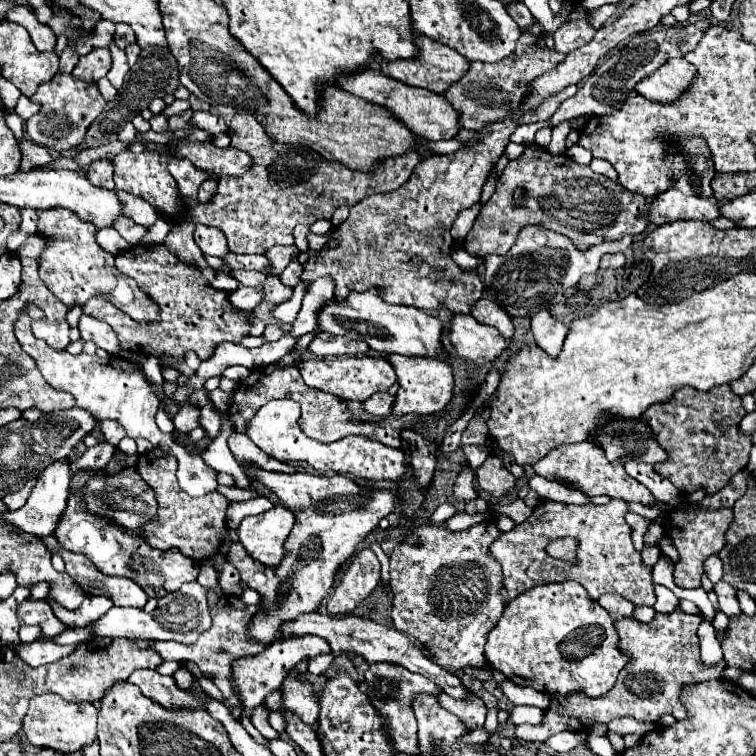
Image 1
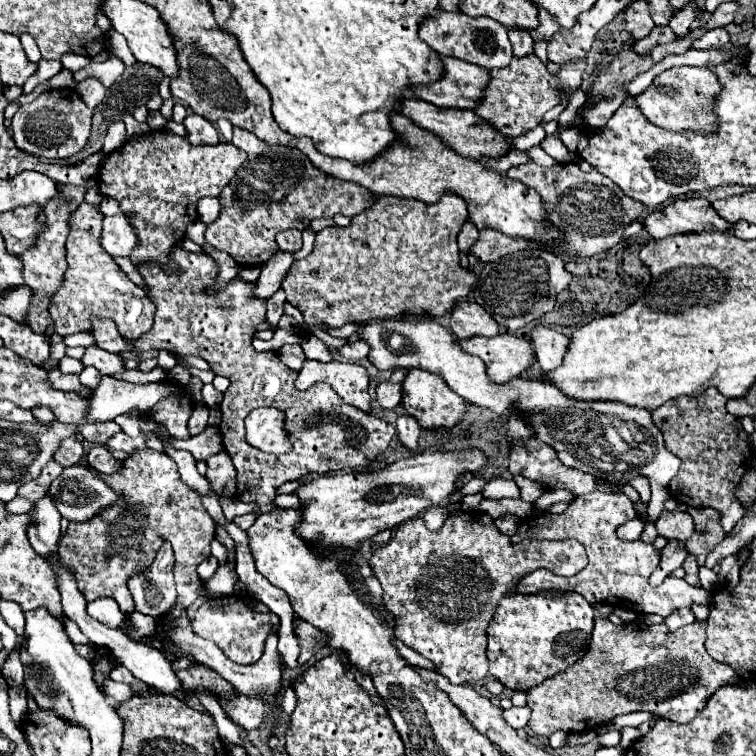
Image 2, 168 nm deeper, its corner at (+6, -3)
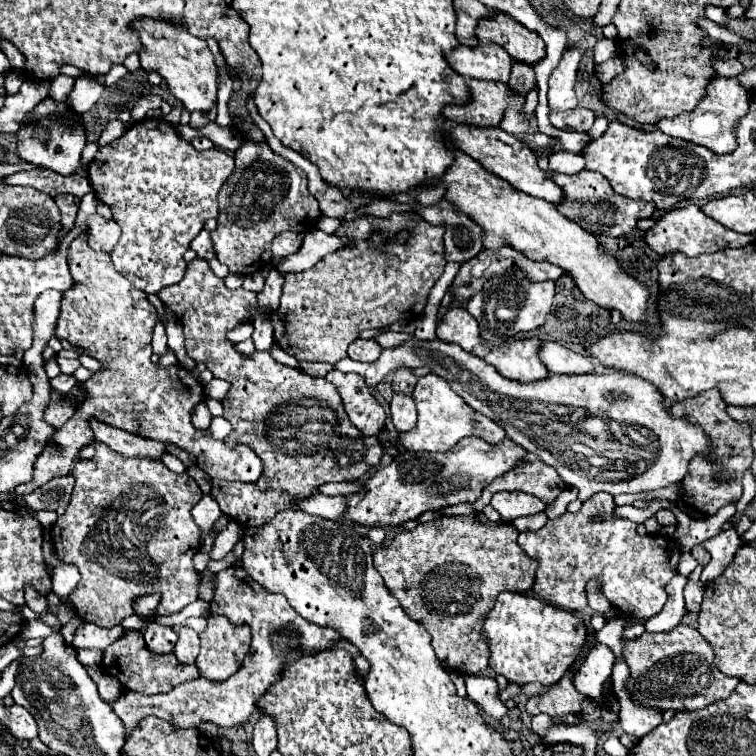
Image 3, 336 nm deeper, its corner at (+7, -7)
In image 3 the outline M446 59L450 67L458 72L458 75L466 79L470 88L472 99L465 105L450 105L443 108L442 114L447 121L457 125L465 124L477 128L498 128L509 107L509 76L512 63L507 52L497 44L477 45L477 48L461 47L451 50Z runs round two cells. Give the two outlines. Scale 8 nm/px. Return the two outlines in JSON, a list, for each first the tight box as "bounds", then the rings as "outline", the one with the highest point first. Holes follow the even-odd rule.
[{"bounds":[446,44,514,84],"outline":[[[497,44],[461,47],[451,50],[446,59],[450,67],[464,79],[493,80],[507,84],[514,63]]]},{"bounds":[443,79,509,128],"outline":[[[467,79],[472,99],[465,105],[443,108],[447,121],[477,128],[498,128],[509,107],[509,87],[493,80]]]}]

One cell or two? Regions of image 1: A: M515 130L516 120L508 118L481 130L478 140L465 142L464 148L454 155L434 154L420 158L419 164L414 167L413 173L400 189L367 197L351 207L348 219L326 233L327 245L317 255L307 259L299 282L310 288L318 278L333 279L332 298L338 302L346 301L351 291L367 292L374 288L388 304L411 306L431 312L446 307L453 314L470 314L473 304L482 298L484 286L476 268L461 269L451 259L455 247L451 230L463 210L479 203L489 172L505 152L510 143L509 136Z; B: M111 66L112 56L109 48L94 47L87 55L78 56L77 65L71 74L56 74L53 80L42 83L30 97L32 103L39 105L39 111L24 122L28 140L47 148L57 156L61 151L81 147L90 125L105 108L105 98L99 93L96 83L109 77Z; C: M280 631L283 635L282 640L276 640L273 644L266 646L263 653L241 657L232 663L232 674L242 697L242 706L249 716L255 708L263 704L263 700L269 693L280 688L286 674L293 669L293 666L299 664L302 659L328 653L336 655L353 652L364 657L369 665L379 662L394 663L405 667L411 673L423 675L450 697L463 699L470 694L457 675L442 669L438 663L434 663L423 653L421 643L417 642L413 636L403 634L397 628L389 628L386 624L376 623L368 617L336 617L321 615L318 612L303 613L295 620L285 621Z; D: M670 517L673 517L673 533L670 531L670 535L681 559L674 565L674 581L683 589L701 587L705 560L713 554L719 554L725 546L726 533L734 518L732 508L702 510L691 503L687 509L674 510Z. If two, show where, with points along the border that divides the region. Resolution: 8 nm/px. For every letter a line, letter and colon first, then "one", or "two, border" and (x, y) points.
A: one
B: two, border (69, 74), (82, 80), (95, 84)
C: two, border (282, 639), (302, 634), (315, 634), (322, 636), (328, 642), (332, 652)
D: one

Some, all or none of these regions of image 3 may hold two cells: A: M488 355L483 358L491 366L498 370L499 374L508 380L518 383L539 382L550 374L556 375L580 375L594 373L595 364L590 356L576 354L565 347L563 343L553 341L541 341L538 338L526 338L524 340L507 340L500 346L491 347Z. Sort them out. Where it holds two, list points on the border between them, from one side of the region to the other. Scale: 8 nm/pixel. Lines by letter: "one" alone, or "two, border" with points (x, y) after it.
A: two, border (543, 341), (538, 354), (545, 368), (550, 373)

